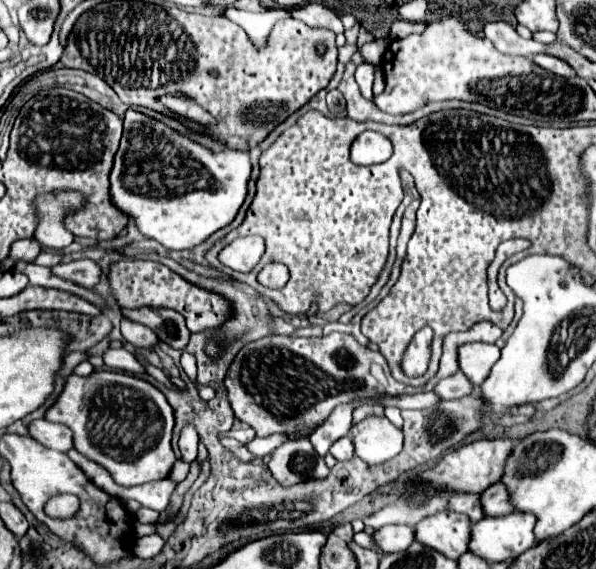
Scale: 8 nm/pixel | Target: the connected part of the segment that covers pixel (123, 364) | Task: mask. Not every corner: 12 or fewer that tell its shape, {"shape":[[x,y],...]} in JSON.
{"shape":[[126,347],[108,349],[104,365],[146,377],[142,363]]}

